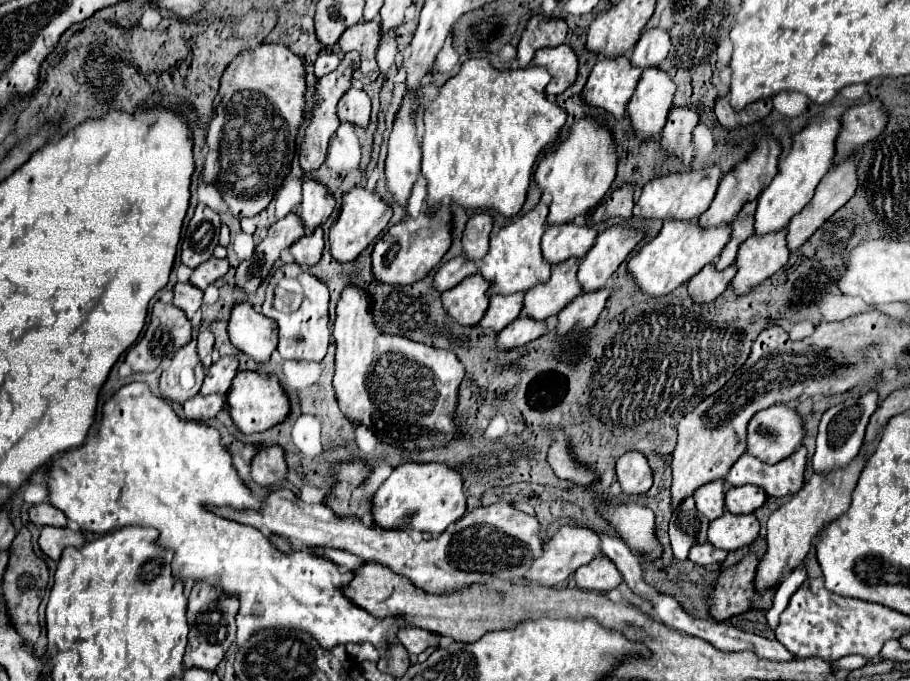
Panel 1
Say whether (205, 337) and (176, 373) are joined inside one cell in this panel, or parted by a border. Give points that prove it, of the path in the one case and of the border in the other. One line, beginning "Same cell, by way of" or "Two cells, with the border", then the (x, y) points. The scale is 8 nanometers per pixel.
Two cells, with the border (199, 329), (199, 334), (197, 334), (197, 352), (200, 361), (202, 362), (203, 370), (206, 371)

